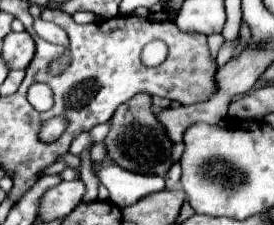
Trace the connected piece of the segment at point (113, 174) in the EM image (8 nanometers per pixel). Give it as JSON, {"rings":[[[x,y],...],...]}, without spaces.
{"rings":[[[105,164],[97,170],[97,178],[109,190],[111,202],[125,208],[135,204],[139,198],[165,190],[165,178],[125,172],[117,164]]]}

